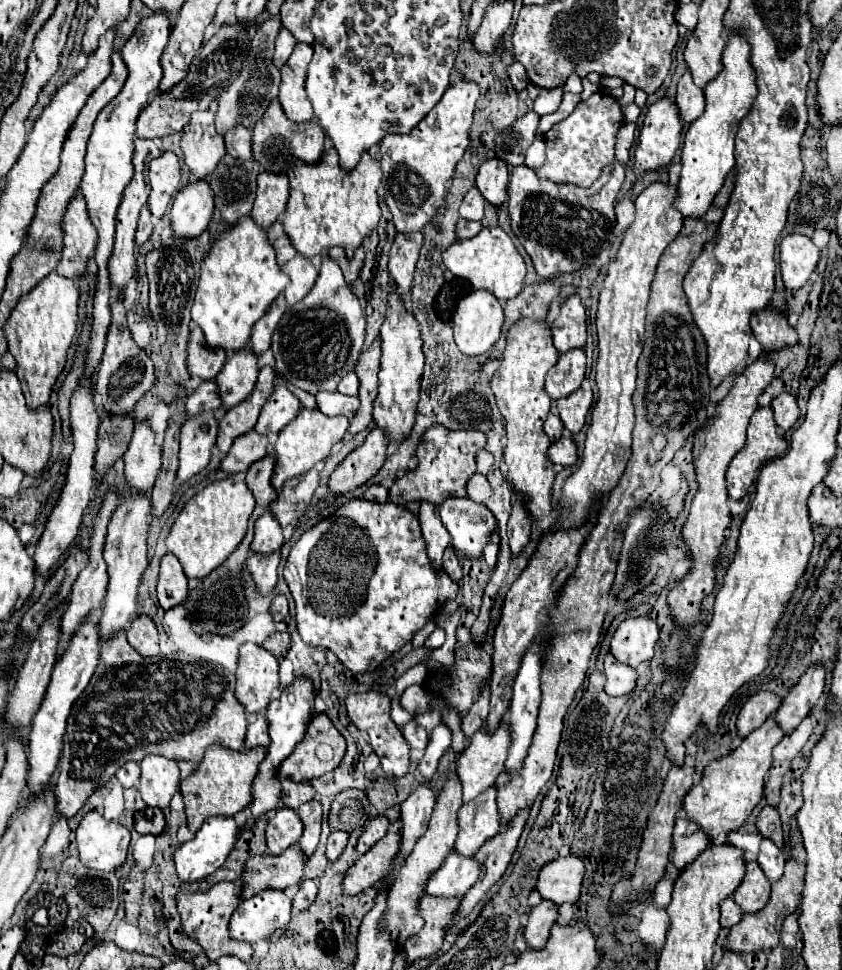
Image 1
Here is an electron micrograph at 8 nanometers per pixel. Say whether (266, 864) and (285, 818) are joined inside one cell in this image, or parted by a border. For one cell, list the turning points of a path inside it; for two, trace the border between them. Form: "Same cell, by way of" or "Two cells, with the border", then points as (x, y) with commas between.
Two cells, with the border (267, 853), (273, 854), (274, 856), (279, 856), (280, 854), (286, 852), (286, 850), (289, 850), (290, 846), (299, 843)

